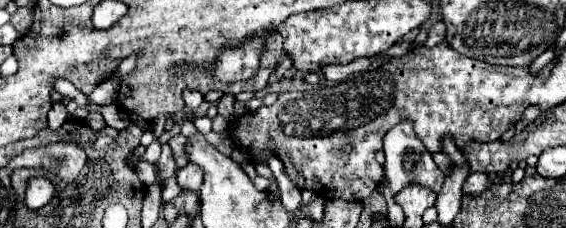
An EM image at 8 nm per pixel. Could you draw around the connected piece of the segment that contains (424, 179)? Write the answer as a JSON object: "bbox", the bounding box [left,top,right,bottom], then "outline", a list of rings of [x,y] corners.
{"bbox":[383,119,445,201],"outline":[[[403,119],[393,129],[389,129],[385,133],[385,137],[383,137],[383,151],[385,151],[385,157],[387,157],[387,161],[385,161],[385,175],[387,175],[387,181],[389,181],[389,185],[383,187],[383,195],[385,195],[387,201],[391,201],[409,183],[417,183],[417,185],[429,187],[433,191],[439,191],[441,189],[445,175],[433,163],[431,153],[417,139],[417,135],[413,131],[413,121]]]}

